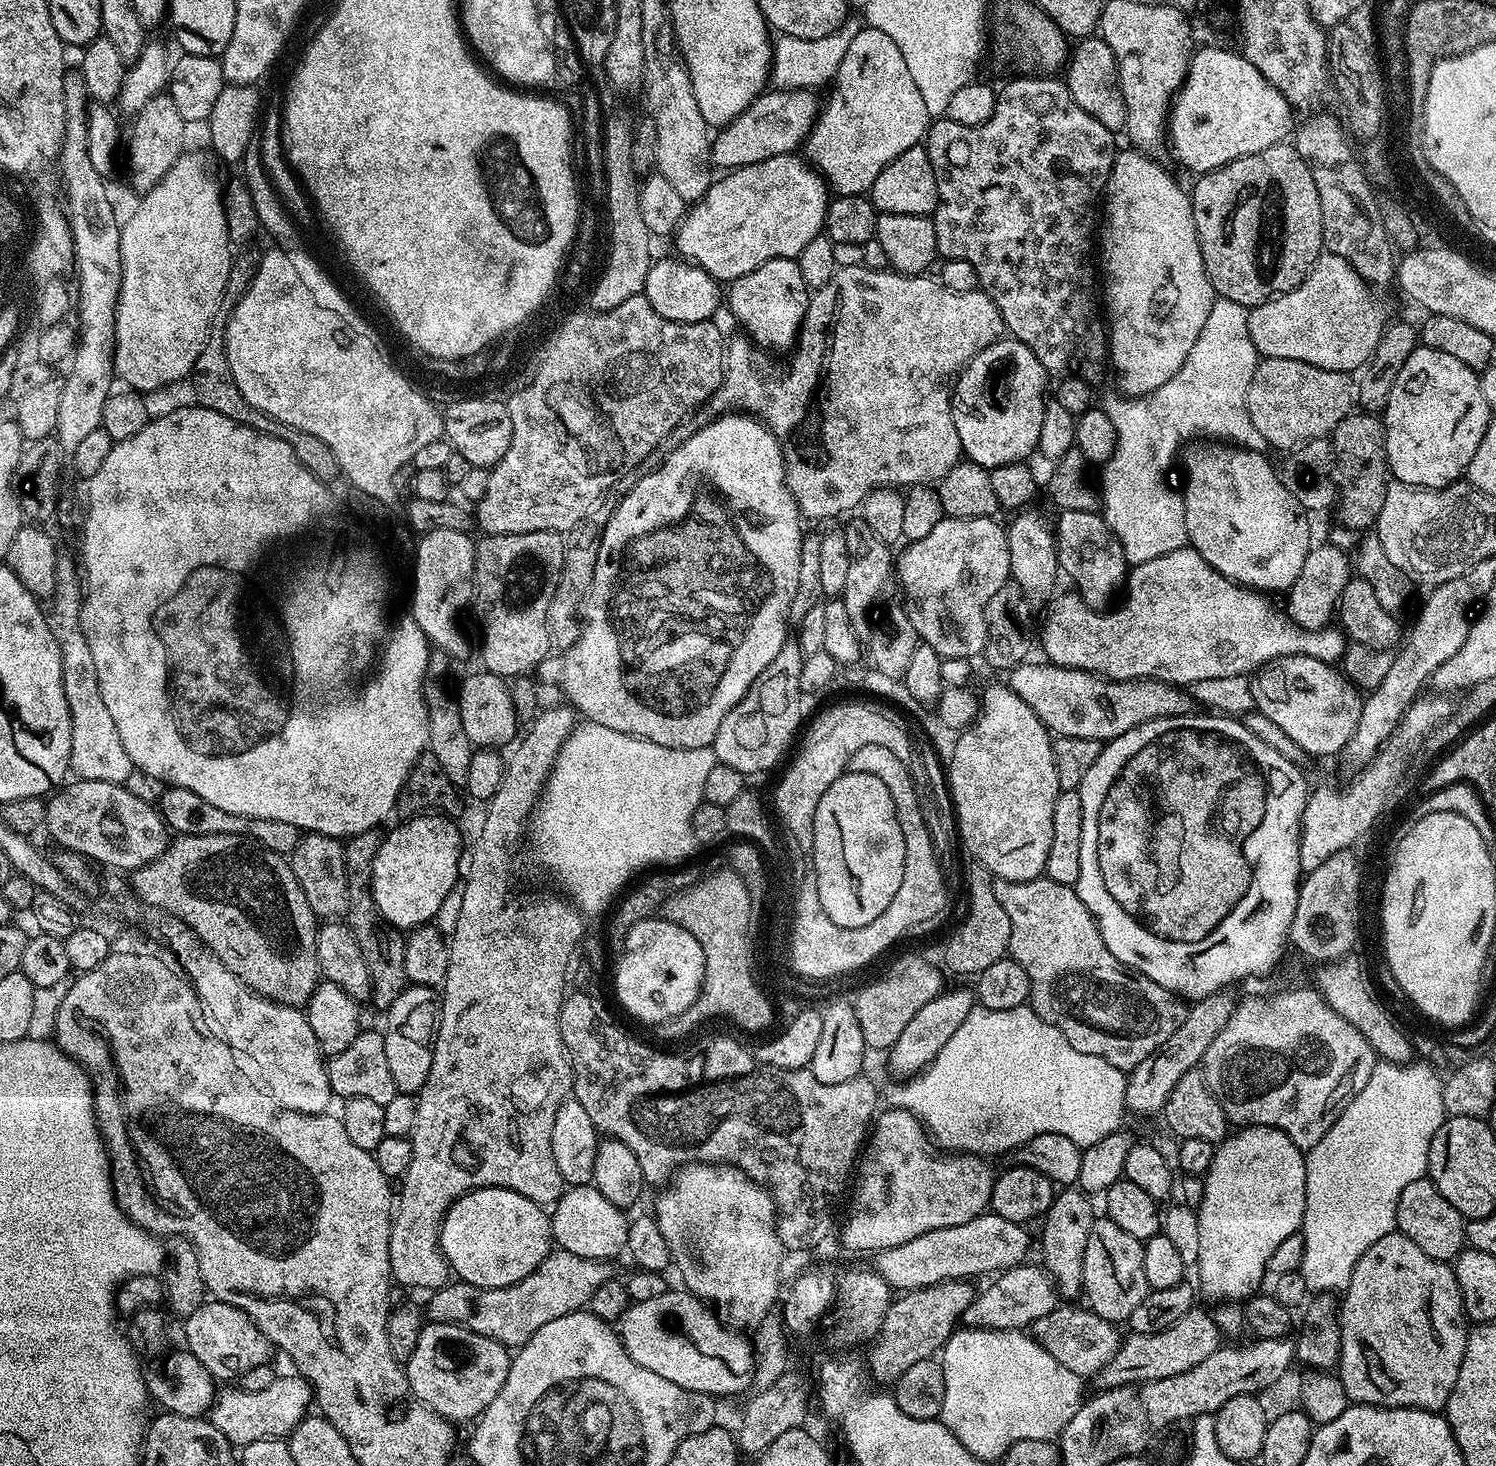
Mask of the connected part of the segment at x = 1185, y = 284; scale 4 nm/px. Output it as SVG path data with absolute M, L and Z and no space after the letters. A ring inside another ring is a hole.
M1139 150L1117 151L1112 163L1112 173L1108 176L1106 192L1108 205L1102 208L1102 231L1098 236L1098 260L1104 263L1104 272L1108 275L1108 285L1103 285L1102 296L1108 299L1108 312L1106 308L1106 320L1110 327L1107 329L1108 351L1110 353L1110 364L1117 368L1116 376L1120 379L1119 391L1129 398L1146 396L1158 386L1162 386L1169 378L1177 372L1190 354L1190 346L1202 334L1202 322L1206 322L1210 314L1210 306L1214 299L1212 283L1206 274L1206 266L1202 262L1202 250L1198 246L1198 234L1194 230L1194 214L1192 213L1192 201L1186 188L1183 188L1162 165L1149 153Z

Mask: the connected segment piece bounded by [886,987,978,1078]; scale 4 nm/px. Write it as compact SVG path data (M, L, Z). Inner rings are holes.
M971 987L951 988L926 1002L926 1006L922 1006L922 1010L914 1014L906 1030L898 1034L898 1042L894 1042L894 1046L887 1049L888 1064L900 1078L911 1078L923 1072L930 1062L934 1062L934 1058L938 1058L938 1050L942 1050L946 1042L950 1042L950 1034L955 1034L958 1026L962 1026L972 1009L977 1007L976 993Z

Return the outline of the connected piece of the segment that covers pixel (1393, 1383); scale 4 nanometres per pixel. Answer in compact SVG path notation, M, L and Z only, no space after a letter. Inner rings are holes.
M1398 1230L1386 1234L1386 1238L1378 1238L1378 1242L1374 1242L1374 1246L1370 1246L1370 1250L1366 1250L1366 1254L1358 1258L1354 1266L1354 1274L1350 1274L1348 1287L1343 1289L1342 1299L1338 1304L1338 1315L1340 1318L1338 1377L1352 1404L1375 1404L1378 1408L1421 1408L1427 1412L1440 1412L1447 1409L1448 1399L1454 1390L1454 1382L1458 1382L1458 1370L1462 1370L1462 1358L1466 1354L1470 1321L1464 1314L1464 1303L1455 1271L1445 1261L1430 1258Z

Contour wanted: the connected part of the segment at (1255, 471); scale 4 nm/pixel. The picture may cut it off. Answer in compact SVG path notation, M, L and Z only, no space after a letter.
M1200 442L1196 446L1197 448L1189 454L1188 461L1184 464L1184 488L1182 487L1188 544L1195 548L1198 554L1202 554L1202 558L1206 558L1208 565L1214 570L1218 570L1218 574L1222 574L1227 580L1234 581L1235 584L1241 584L1244 588L1265 594L1280 591L1283 593L1291 588L1294 578L1298 578L1298 574L1302 571L1302 562L1306 562L1306 554L1314 547L1312 532L1308 529L1307 518L1309 519L1309 517L1306 515L1305 509L1301 508L1297 500L1293 498L1290 490L1286 490L1286 486L1282 486L1279 471L1263 456L1263 451L1249 450L1243 446L1229 446L1224 442Z

